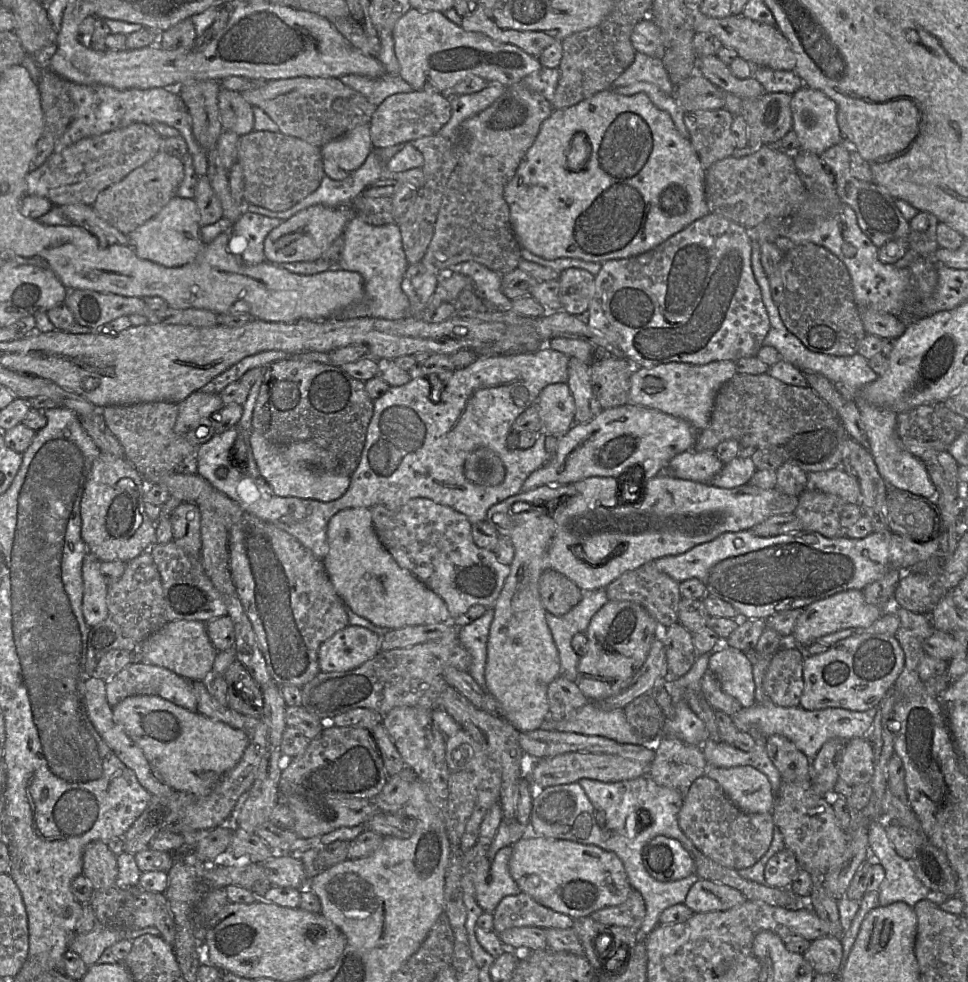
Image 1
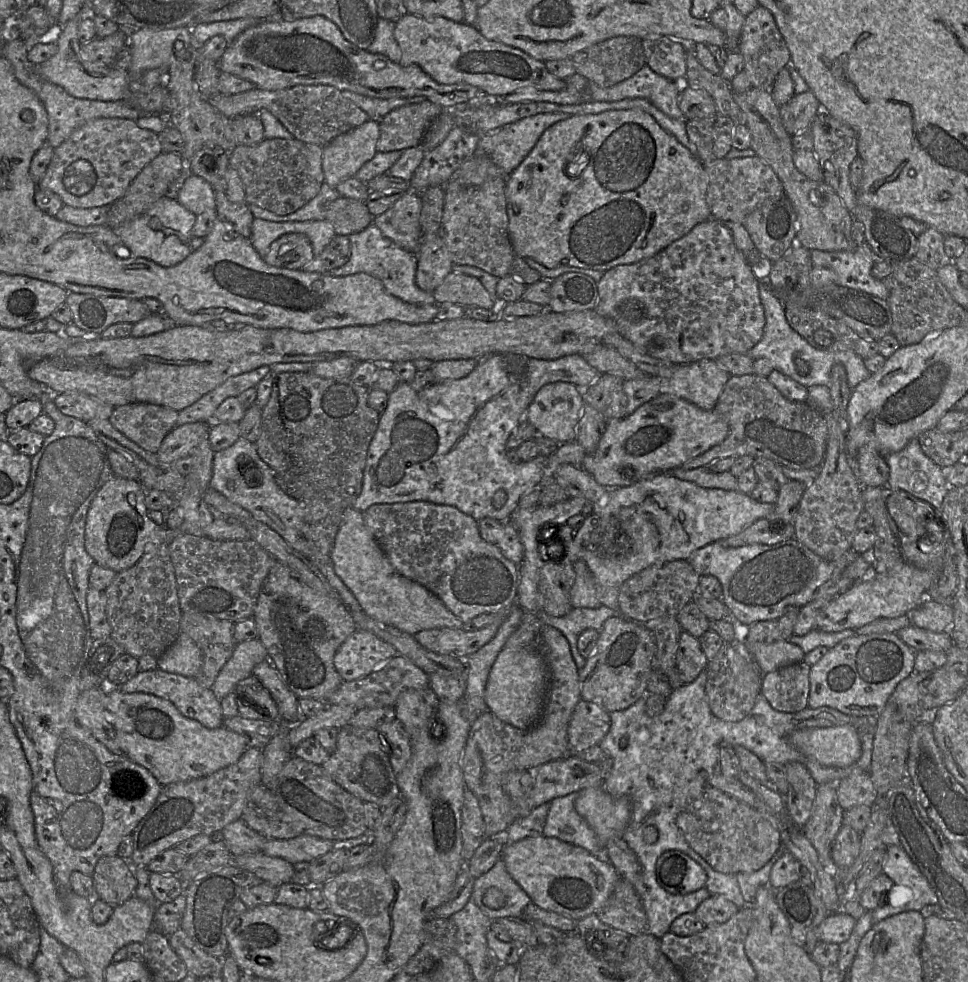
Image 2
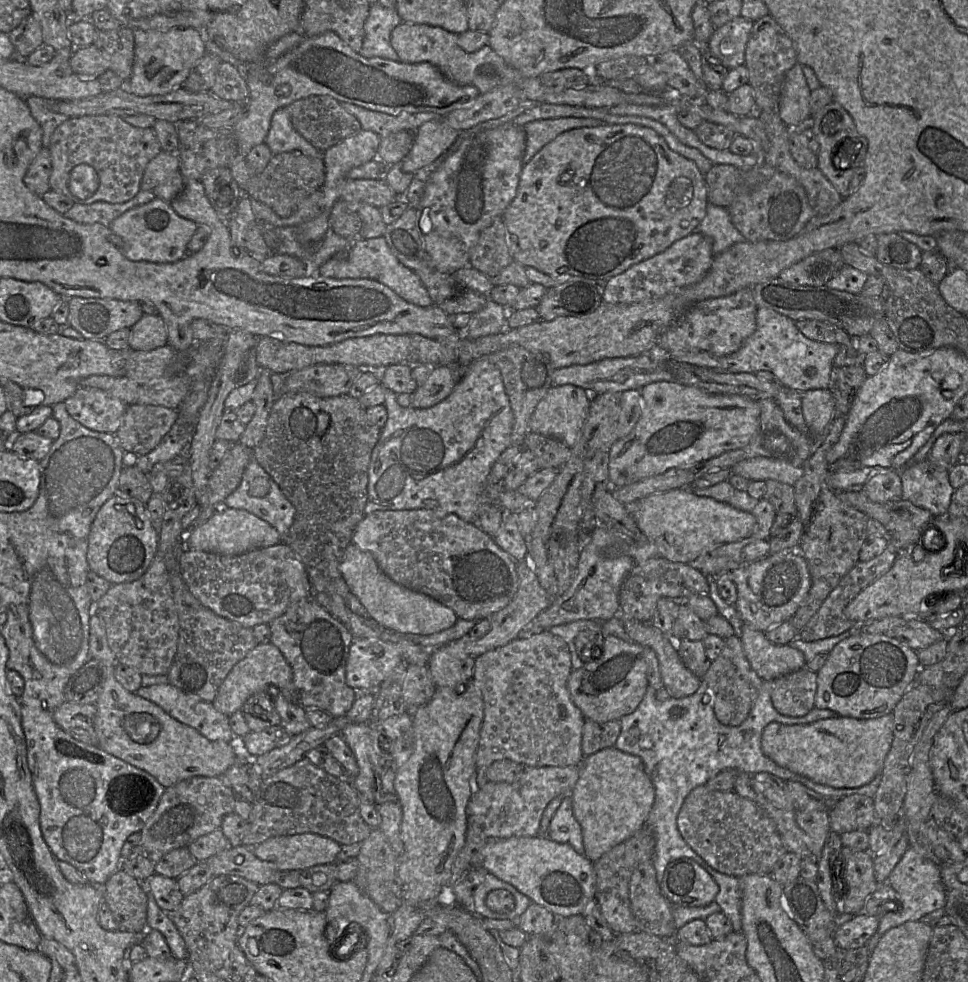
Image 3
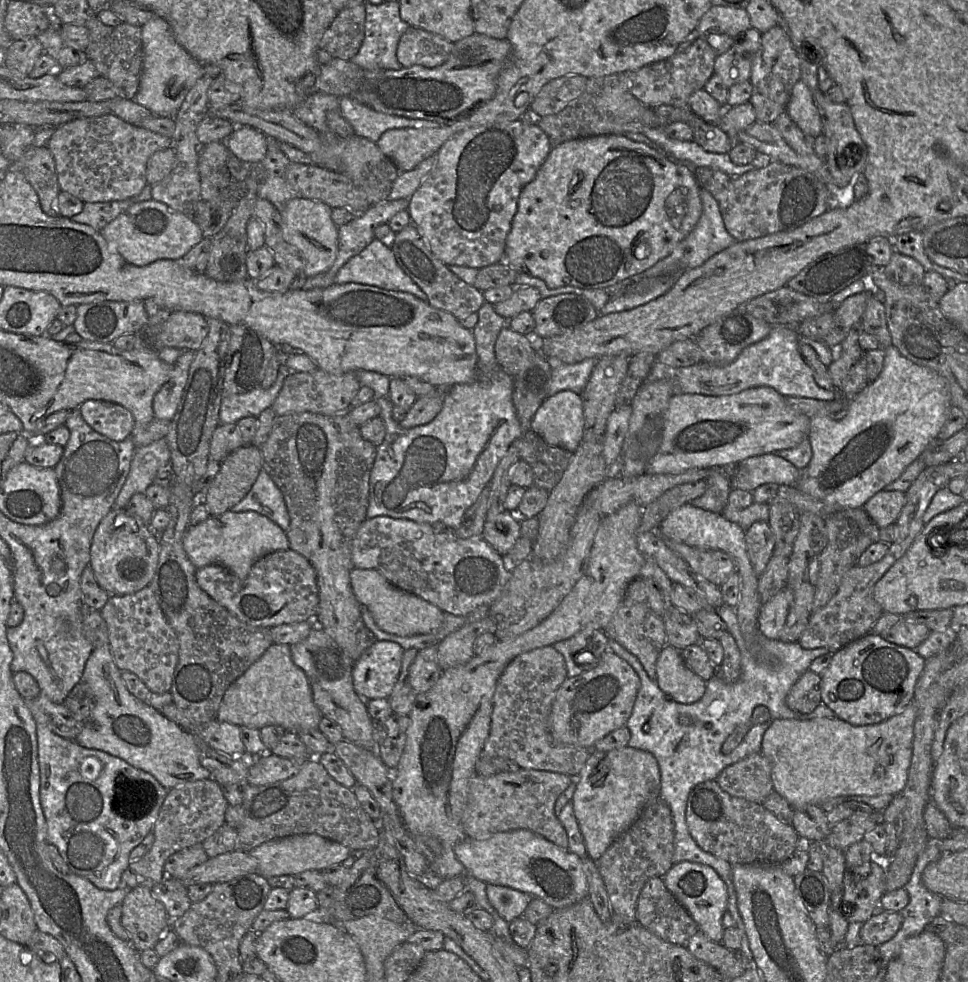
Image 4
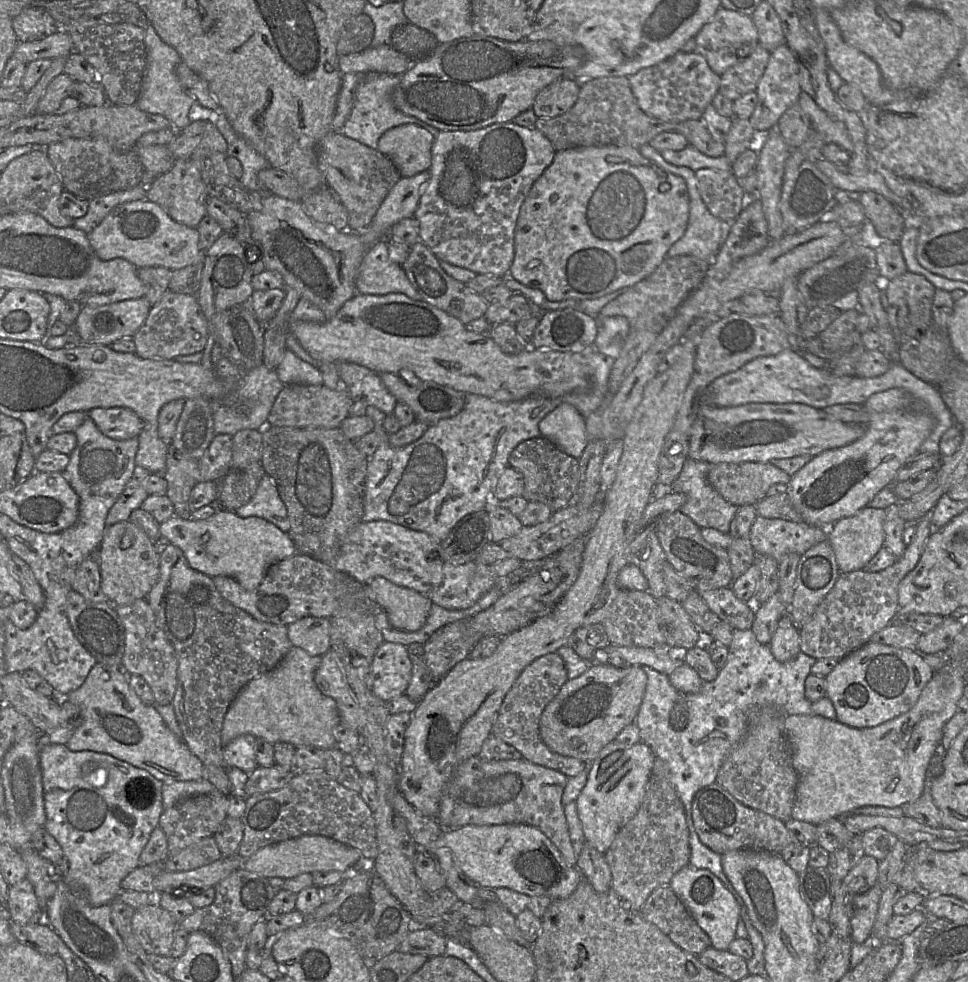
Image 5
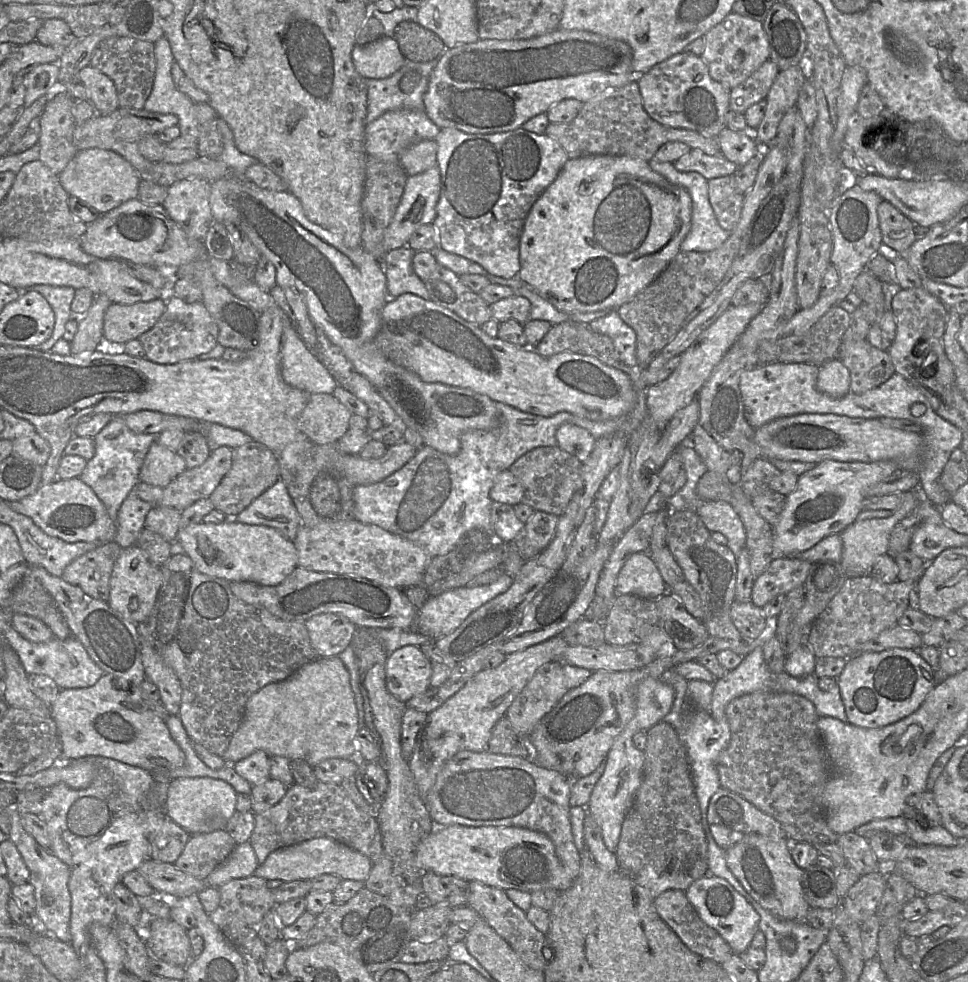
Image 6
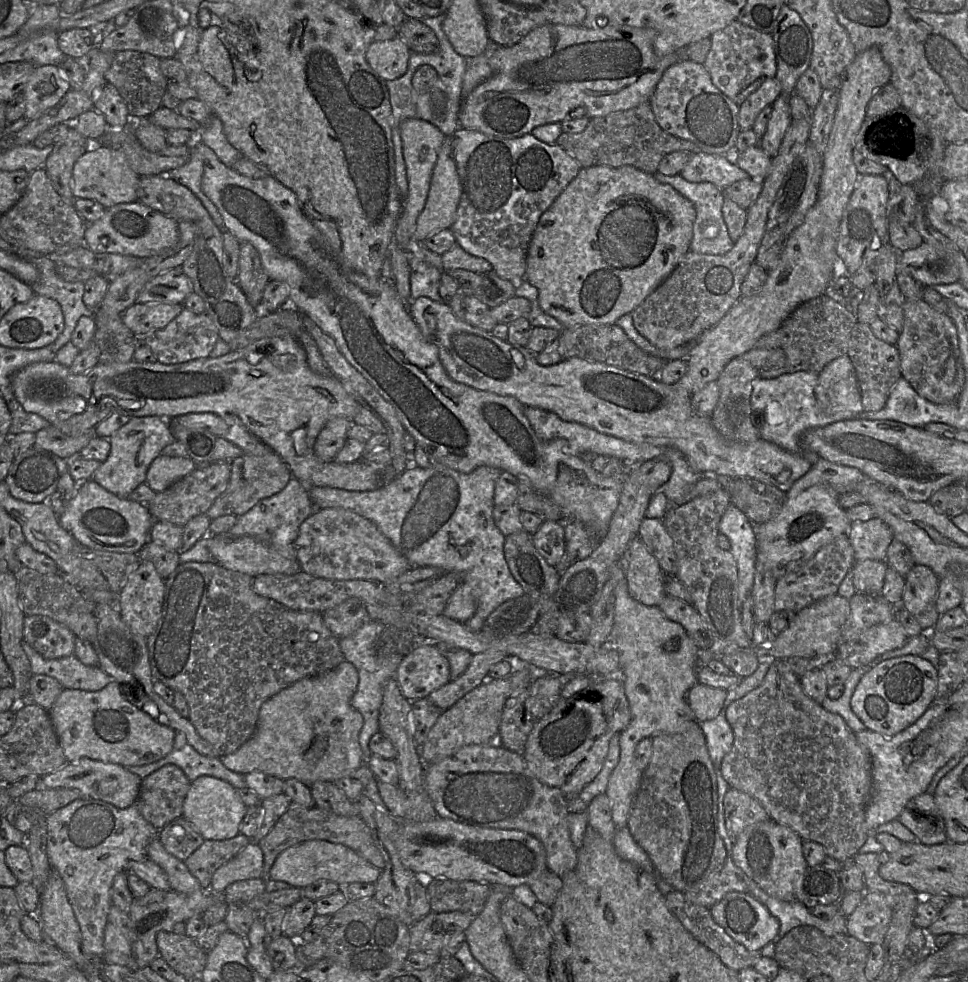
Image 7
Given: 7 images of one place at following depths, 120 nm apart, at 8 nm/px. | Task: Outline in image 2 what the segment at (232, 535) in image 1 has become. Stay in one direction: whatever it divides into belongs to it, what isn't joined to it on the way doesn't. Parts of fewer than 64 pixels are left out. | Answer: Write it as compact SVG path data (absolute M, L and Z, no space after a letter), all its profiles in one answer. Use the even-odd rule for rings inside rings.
M276 561L256 599L252 619L268 659L286 687L298 698L326 701L343 679L334 666L334 656L357 626L341 599L311 589Z

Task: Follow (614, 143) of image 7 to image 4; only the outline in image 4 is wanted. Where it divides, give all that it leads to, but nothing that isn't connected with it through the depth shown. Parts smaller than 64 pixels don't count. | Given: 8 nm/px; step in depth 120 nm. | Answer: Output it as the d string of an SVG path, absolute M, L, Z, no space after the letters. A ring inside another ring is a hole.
M616 73L588 78L582 94L562 111L542 116L540 128L548 135L552 145L565 141L600 135L627 135L643 133L645 129L665 127L671 122L684 122L693 131L693 140L704 150L713 153L729 153L733 140L718 124L711 124L694 114L688 107L670 105L649 107L642 104L631 92L628 73Z

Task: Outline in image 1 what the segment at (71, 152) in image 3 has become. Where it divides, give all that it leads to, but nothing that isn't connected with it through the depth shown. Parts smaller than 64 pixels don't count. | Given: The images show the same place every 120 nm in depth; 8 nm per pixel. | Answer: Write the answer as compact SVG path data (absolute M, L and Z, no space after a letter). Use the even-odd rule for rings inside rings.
M141 122L83 138L59 153L53 152L42 166L33 169L26 177L26 195L47 198L54 206L92 206L100 192L162 151L162 139L151 125Z

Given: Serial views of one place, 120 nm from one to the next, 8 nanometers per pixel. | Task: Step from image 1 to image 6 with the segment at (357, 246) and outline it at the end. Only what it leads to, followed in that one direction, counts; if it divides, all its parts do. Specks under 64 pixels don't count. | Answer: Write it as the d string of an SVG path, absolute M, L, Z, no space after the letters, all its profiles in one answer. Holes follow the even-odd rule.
M408 246L388 251L382 260L389 298L410 293L430 300L423 280L415 273L412 261L415 251Z

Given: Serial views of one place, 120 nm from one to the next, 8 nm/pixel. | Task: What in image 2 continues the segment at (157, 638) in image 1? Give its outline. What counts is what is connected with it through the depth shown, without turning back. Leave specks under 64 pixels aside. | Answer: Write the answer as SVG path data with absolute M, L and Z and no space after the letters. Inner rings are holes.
M181 632L175 642L157 658L158 669L190 678L197 676L202 665L201 649L188 635Z

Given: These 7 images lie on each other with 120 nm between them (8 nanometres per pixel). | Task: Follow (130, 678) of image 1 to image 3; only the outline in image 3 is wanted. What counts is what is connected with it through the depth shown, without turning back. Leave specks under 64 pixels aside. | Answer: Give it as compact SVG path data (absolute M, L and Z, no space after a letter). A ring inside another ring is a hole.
M169 683L142 686L135 694L156 704L177 721L196 729L208 740L231 743L234 737L240 737L234 735L229 725L229 717L217 711L212 702L206 702L195 695L186 694Z

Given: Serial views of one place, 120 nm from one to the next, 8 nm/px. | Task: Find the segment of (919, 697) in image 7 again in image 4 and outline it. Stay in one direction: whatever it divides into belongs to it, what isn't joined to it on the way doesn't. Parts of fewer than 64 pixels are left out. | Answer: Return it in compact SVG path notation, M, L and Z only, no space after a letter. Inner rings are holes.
M868 634L832 655L830 666L820 675L821 699L839 719L854 726L878 724L909 706L926 660L915 650Z

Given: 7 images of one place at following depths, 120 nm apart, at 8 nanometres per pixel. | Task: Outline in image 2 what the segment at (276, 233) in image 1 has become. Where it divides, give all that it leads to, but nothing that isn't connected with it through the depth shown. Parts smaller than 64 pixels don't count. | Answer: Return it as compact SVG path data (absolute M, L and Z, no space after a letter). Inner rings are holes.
M288 233L275 240L264 257L270 266L300 270L314 258L312 244L302 233Z

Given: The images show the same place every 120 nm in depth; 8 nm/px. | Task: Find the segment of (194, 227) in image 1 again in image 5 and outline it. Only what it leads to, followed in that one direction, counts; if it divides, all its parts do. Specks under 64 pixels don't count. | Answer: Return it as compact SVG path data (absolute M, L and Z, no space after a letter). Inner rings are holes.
M147 198L115 207L88 236L96 255L104 261L123 258L137 268L164 267L171 271L204 262L198 229L174 221Z

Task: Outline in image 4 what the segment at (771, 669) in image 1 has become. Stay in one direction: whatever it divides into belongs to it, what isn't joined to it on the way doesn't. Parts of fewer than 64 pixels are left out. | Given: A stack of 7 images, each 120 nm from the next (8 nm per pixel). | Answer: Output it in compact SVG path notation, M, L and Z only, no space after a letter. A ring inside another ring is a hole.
M808 670L790 689L787 697L787 706L796 712L809 714L821 703L821 677Z

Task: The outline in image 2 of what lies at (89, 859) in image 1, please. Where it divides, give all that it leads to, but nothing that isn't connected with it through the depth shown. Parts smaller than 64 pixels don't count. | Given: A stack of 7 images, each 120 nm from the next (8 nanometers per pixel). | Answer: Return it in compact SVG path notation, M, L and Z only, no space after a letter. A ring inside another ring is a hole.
M118 856L101 857L95 866L92 879L95 897L112 907L135 896L138 885L130 862Z

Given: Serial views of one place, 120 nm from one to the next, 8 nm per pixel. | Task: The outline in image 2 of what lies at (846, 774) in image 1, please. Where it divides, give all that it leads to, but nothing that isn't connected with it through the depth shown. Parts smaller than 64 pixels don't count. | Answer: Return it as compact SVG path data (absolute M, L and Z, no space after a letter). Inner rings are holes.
M863 772L841 779L837 786L837 797L845 812L860 805L872 807L877 799L877 792L870 774Z

